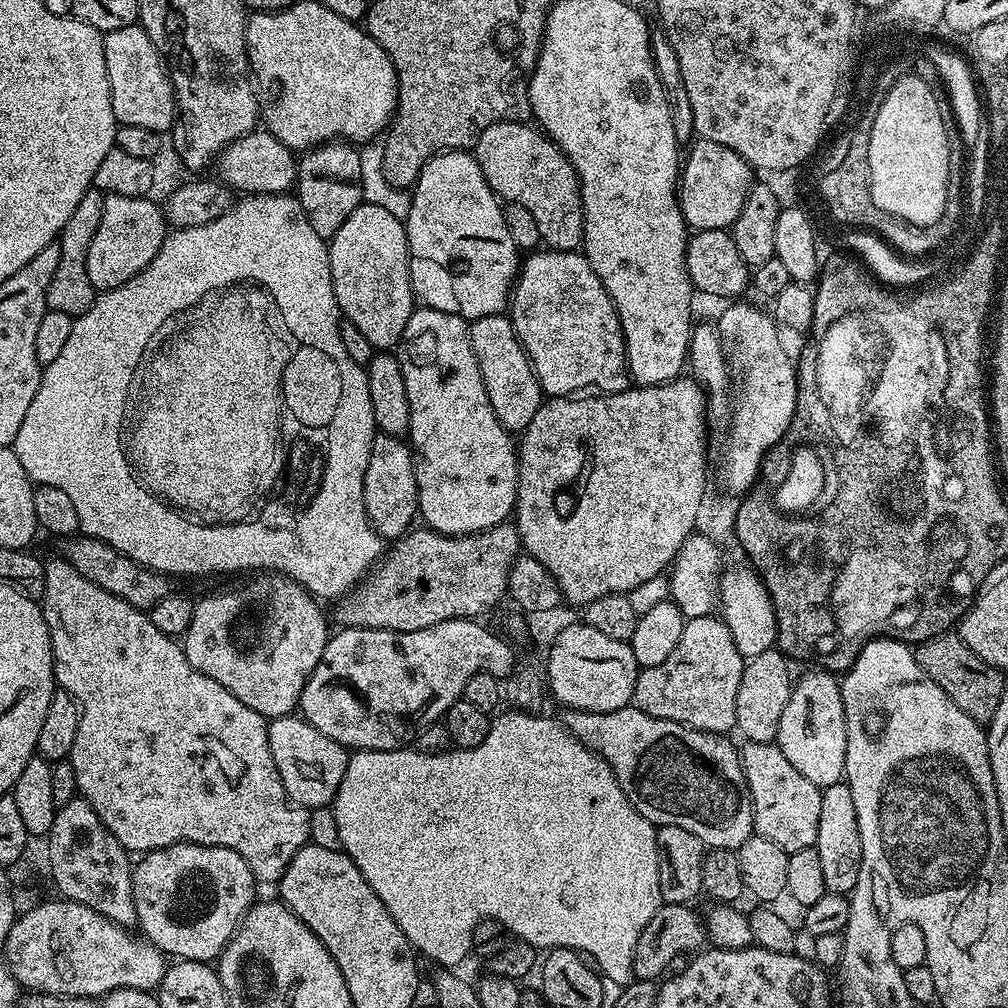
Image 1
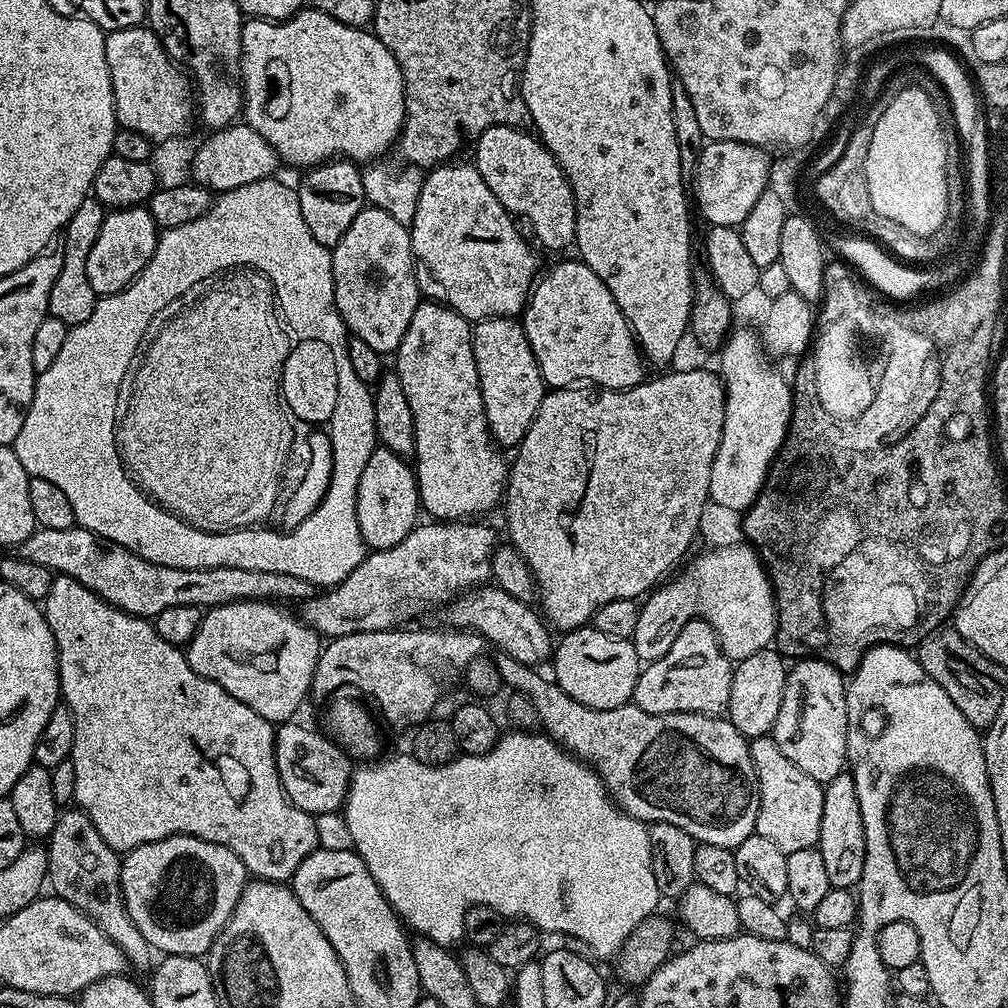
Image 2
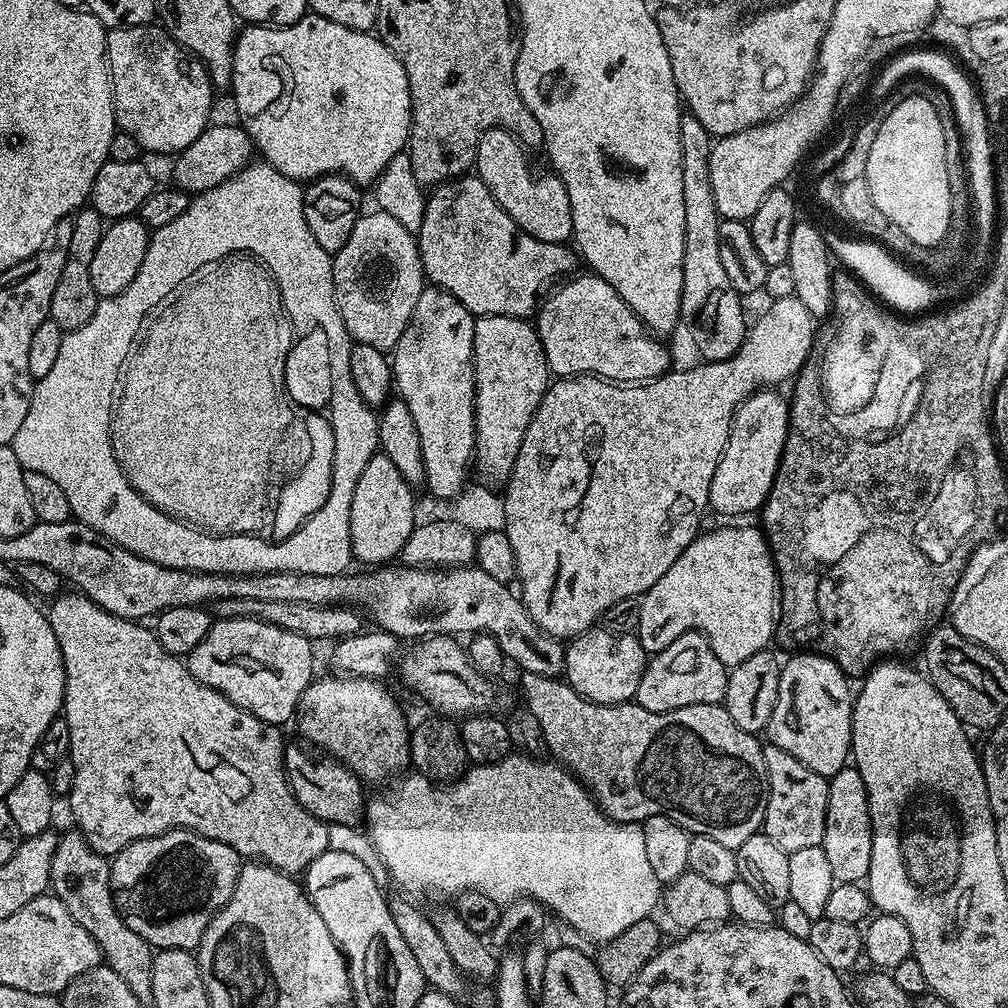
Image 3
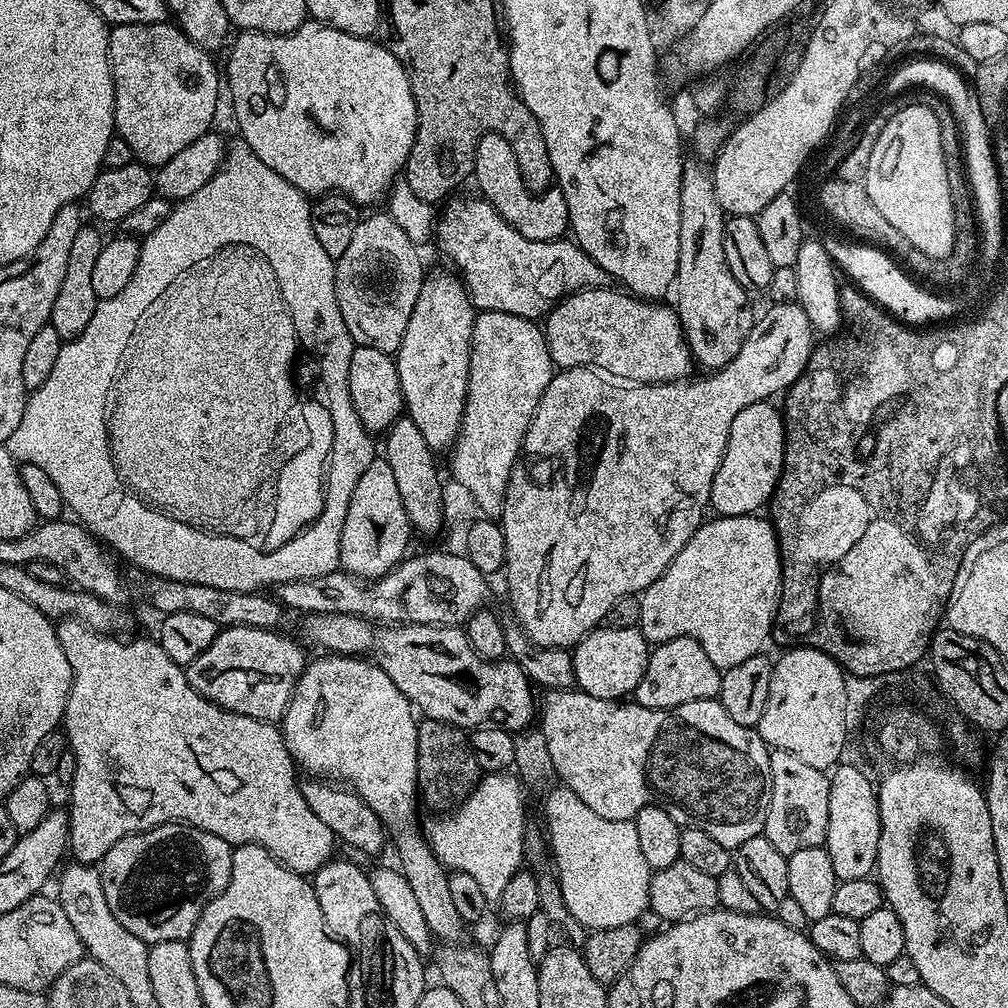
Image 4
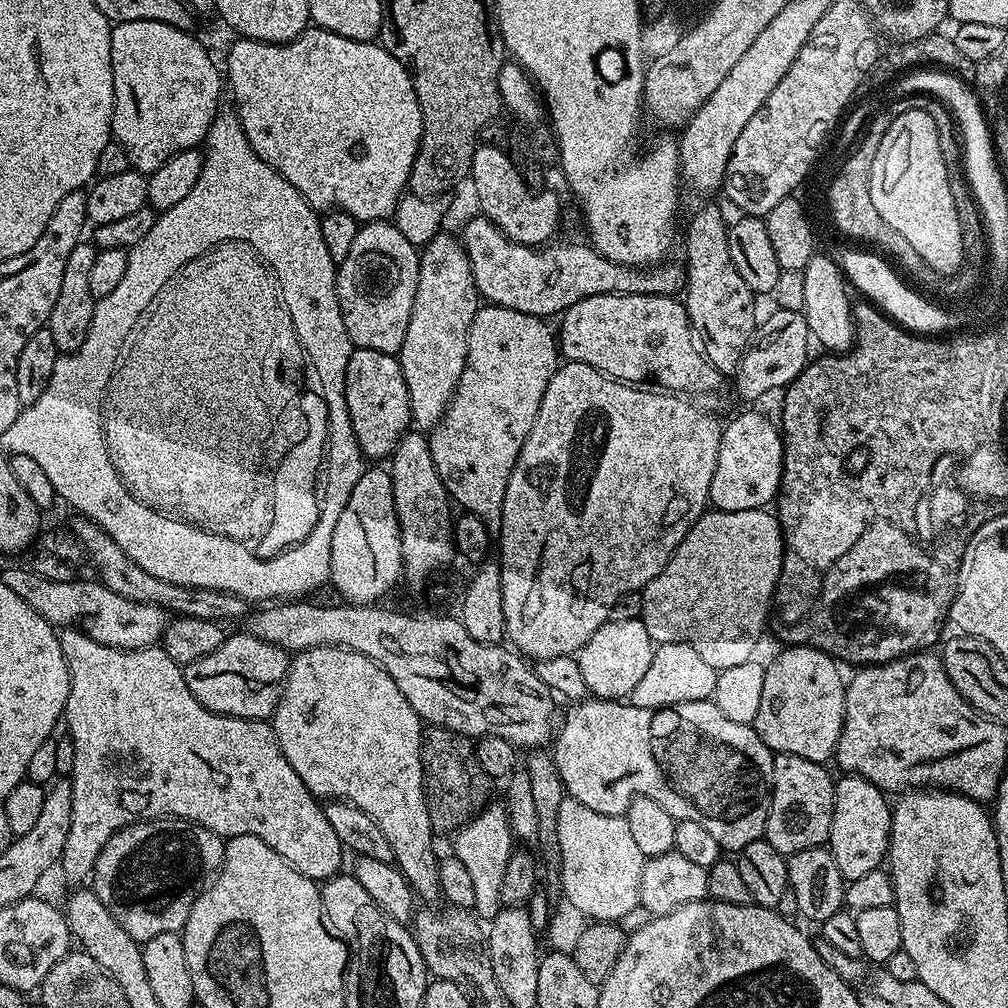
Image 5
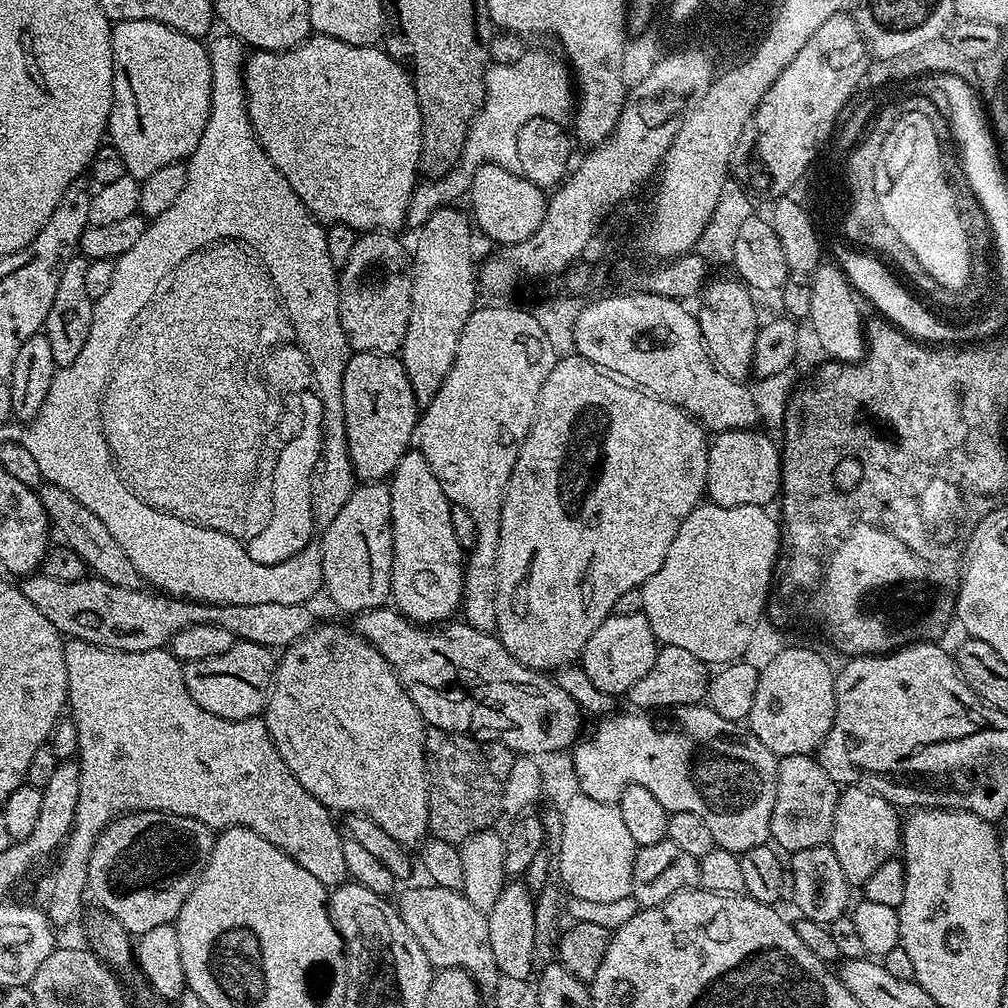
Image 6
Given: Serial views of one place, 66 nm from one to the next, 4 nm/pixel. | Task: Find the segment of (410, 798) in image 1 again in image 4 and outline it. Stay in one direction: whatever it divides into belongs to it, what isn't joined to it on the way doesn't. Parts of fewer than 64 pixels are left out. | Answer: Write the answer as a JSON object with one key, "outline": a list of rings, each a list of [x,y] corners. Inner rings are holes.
{"outline":[[[508,772],[481,775],[476,788],[454,810],[437,815],[437,820],[426,828],[428,847],[445,869],[470,874],[482,886],[488,902],[499,901],[506,882],[522,868],[523,790],[521,781]],[[556,786],[556,789],[545,798],[544,820],[548,823],[548,828],[546,827],[546,839],[550,845],[550,859],[554,865],[554,875],[560,883],[561,894],[564,899],[562,907],[568,910],[578,923],[584,925],[588,930],[626,926],[627,924],[637,923],[637,921],[641,919],[639,916],[642,915],[643,912],[647,913],[649,911],[648,891],[650,890],[653,869],[649,868],[646,858],[642,854],[640,843],[638,843],[638,830],[633,821],[602,818],[602,814],[594,814],[594,810],[590,810],[590,806],[586,806],[586,802],[582,802],[582,798],[578,798],[578,794],[574,794],[563,786]]]}

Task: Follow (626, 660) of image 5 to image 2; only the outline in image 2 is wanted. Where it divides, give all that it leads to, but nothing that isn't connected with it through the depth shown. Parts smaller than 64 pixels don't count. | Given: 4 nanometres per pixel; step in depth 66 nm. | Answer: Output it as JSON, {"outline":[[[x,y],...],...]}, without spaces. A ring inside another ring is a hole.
{"outline":[[[585,626],[565,631],[555,641],[554,655],[550,661],[556,684],[566,690],[574,702],[594,710],[614,710],[629,703],[632,691],[642,671],[642,662],[631,640],[619,640],[602,634],[596,628]]]}

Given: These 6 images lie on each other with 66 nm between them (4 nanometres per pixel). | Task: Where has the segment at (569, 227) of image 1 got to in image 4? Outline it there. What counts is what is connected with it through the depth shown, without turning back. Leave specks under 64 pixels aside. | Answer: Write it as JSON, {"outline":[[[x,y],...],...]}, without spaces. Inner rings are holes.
{"outline":[[[487,132],[478,142],[475,180],[477,186],[480,187],[479,195],[487,200],[490,206],[494,206],[494,210],[498,210],[498,214],[502,214],[502,218],[506,218],[506,222],[510,222],[510,226],[514,226],[514,230],[518,230],[518,234],[526,234],[526,238],[531,240],[559,240],[569,231],[566,198],[561,194],[559,188],[553,186],[539,194],[529,192],[524,185],[524,179],[520,173],[520,163],[510,142],[506,142],[506,138],[502,138],[496,132]]]}

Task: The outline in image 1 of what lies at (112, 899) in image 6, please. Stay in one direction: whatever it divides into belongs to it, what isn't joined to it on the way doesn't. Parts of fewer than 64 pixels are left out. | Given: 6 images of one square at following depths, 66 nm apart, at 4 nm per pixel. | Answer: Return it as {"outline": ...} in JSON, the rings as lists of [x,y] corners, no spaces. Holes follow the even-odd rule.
{"outline":[[[175,844],[145,852],[132,869],[139,931],[165,957],[176,960],[215,961],[257,899],[256,888],[258,881],[239,854],[213,844]]]}

